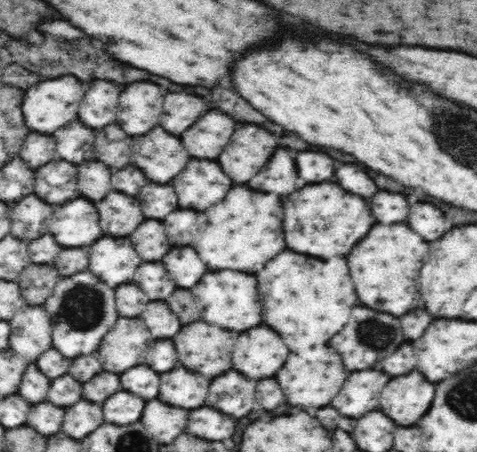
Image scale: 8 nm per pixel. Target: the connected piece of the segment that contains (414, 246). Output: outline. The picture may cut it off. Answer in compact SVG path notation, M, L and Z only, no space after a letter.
M393 223L393 225L375 225L367 237L347 255L349 269L355 281L355 291L359 295L359 303L367 305L375 311L385 311L395 317L419 307L419 269L423 265L423 257L429 253L429 243L423 241L409 225Z

